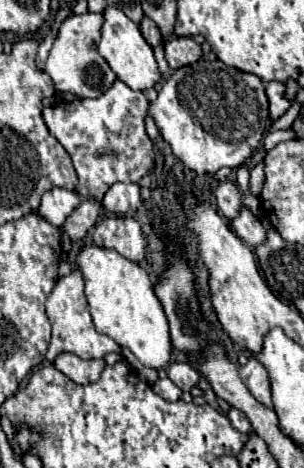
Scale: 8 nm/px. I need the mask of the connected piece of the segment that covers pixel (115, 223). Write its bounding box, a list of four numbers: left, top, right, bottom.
[94,217,146,263]

